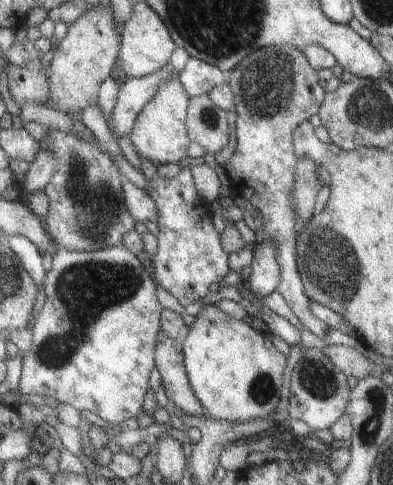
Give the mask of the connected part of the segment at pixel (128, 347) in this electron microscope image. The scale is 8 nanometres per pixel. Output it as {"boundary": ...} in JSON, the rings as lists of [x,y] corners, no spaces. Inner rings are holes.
{"boundary":[[[121,245],[94,251],[74,251],[61,247],[53,257],[53,269],[49,272],[45,283],[47,300],[40,315],[36,316],[31,324],[33,326],[33,340],[30,350],[23,360],[23,376],[19,386],[20,394],[27,398],[30,395],[45,395],[48,398],[58,400],[60,403],[73,405],[80,411],[91,411],[107,421],[114,429],[123,429],[126,420],[136,419],[142,414],[142,406],[144,406],[144,402],[148,398],[148,392],[151,390],[150,378],[152,378],[152,374],[157,368],[156,350],[164,329],[162,327],[162,318],[166,310],[160,304],[160,298],[156,294],[159,285],[150,274],[147,274],[142,260],[135,253],[129,252],[128,249]]]}

